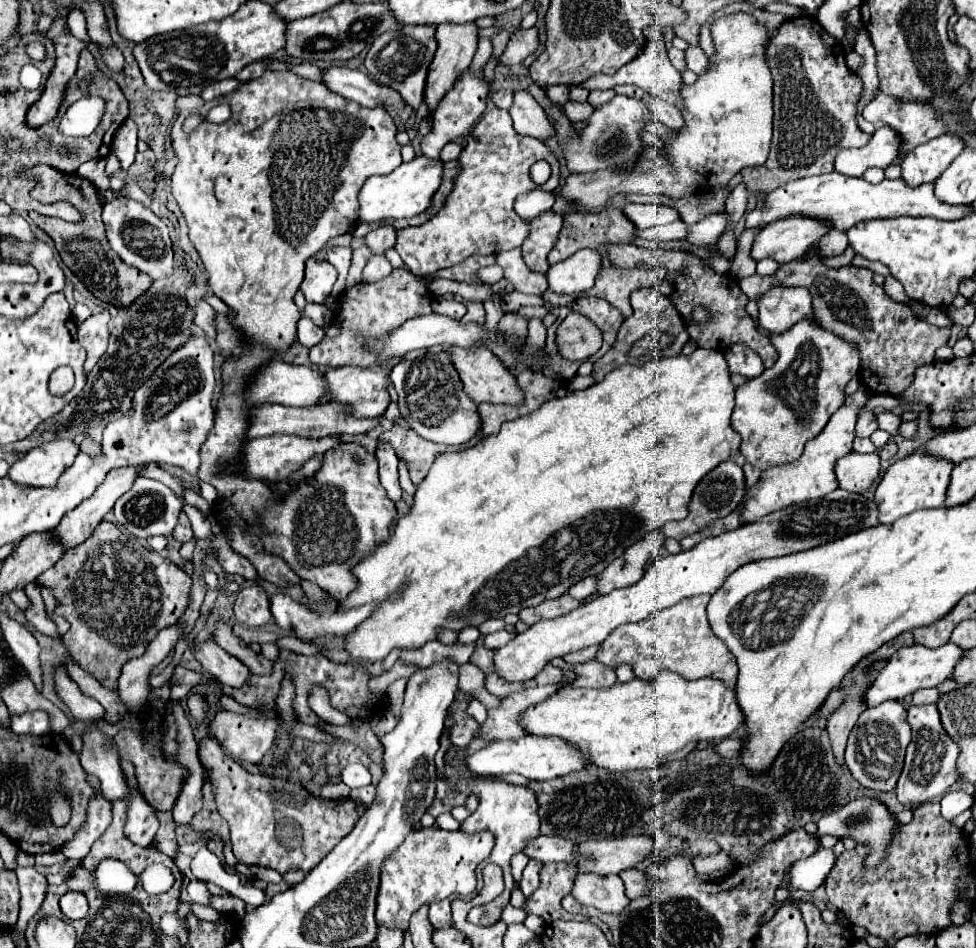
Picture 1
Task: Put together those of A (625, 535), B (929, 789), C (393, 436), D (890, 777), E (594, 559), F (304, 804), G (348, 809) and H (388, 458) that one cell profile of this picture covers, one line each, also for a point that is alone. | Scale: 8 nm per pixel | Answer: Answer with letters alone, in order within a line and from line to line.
A E
B
C
D
F G
H

